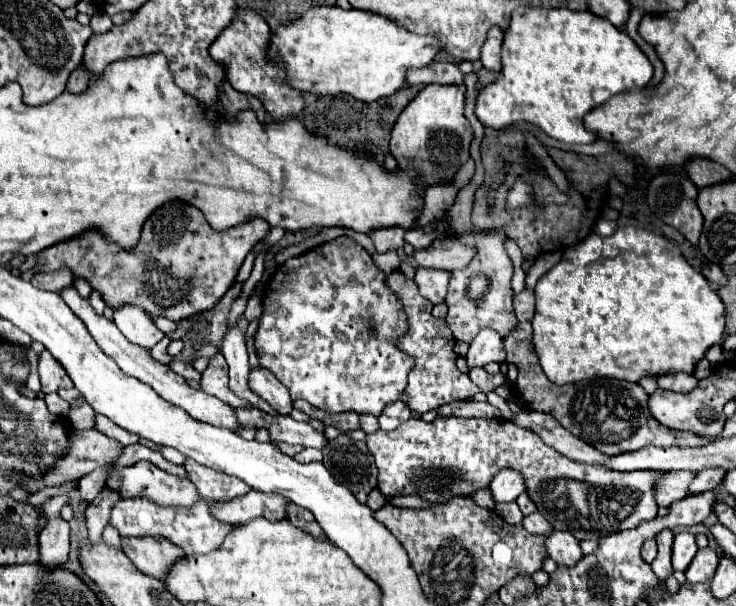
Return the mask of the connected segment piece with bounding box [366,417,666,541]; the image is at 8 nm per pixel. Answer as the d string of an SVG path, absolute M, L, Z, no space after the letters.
M436 417L432 423L426 423L426 421L422 421L422 419L408 419L408 421L400 423L400 427L396 427L394 431L382 431L382 429L378 429L378 431L374 431L374 433L368 433L368 435L366 435L366 441L368 441L368 449L370 449L372 455L374 455L376 467L378 467L378 471L380 471L380 475L378 475L378 489L380 489L384 495L390 495L390 497L394 497L394 495L418 495L418 497L422 497L422 499L434 503L434 501L446 499L448 495L470 495L472 491L476 491L476 489L480 489L480 487L486 487L486 485L492 481L492 477L494 477L494 473L496 473L498 469L510 467L510 469L516 469L516 471L520 471L520 473L524 475L524 479L526 479L526 493L528 493L528 495L532 497L532 501L536 503L538 511L552 523L552 527L558 529L558 531L568 531L568 533L572 533L572 535L574 535L576 539L580 539L580 541L582 541L582 539L602 539L602 537L608 537L608 535L616 533L618 529L620 529L620 531L634 529L640 521L654 519L654 517L656 517L656 497L654 497L656 481L658 481L660 477L666 475L664 471L660 471L660 473L658 473L658 471L630 471L630 473L620 473L620 471L608 471L608 469L604 469L604 467L600 467L600 465L576 463L576 461L572 461L572 459L568 459L568 457L556 453L552 447L544 445L542 439L540 439L536 433L532 433L532 431L528 431L528 429L522 429L522 427L518 427L518 425L510 423L510 421L504 421L504 419L486 421L486 419Z

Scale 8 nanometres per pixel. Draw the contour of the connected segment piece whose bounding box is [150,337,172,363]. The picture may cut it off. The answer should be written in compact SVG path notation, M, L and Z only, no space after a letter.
M164 337L160 343L156 343L156 345L150 349L150 355L152 355L154 359L158 359L160 363L170 363L172 357L166 355L166 347L168 347L168 343L170 343L170 339Z

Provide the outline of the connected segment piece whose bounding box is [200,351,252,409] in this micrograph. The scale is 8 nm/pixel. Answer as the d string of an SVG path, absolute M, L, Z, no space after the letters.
M220 351L214 357L210 357L208 369L202 373L202 379L200 379L200 389L208 395L218 397L220 401L224 401L236 409L252 407L252 403L234 395L234 391L228 387L228 365L224 363L224 355L220 355Z

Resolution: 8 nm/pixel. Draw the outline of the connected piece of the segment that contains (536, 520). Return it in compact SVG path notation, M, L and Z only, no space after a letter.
M538 511L532 513L532 515L526 515L526 517L522 519L522 525L524 525L526 531L538 533L538 535L548 535L548 531L550 531L550 523L548 523Z

